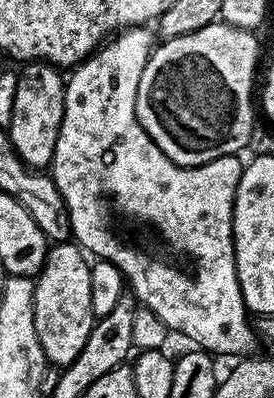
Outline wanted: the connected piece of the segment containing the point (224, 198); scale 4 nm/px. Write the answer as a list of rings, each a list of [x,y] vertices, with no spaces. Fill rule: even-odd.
[[[139,26],[127,28],[107,39],[91,56],[86,57],[69,73],[66,80],[66,105],[64,118],[61,119],[60,135],[57,138],[56,150],[53,151],[53,162],[50,167],[50,177],[63,198],[63,207],[66,211],[68,226],[72,228],[73,239],[87,252],[97,259],[111,261],[121,270],[128,284],[134,287],[138,300],[143,309],[151,312],[163,323],[171,333],[178,332],[188,338],[197,349],[219,356],[218,354],[245,355],[246,344],[253,342],[254,335],[248,317],[248,309],[242,301],[242,287],[238,281],[238,267],[234,264],[234,199],[236,190],[240,186],[243,161],[238,161],[237,155],[221,156],[212,162],[202,164],[198,168],[184,168],[165,156],[160,148],[152,142],[152,138],[139,124],[134,111],[136,110],[136,90],[140,86],[140,74],[144,74],[144,66],[148,62],[152,49],[156,44],[156,36],[149,27]],[[222,304],[226,304],[226,312],[234,312],[230,320],[234,320],[234,328],[226,332],[226,316],[222,316]]]

